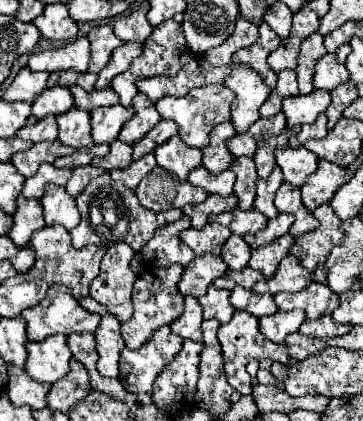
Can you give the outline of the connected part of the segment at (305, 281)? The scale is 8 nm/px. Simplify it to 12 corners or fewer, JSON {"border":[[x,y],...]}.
{"border":[[287,255],[273,279],[263,279],[255,293],[301,291],[313,281],[305,267]]}

